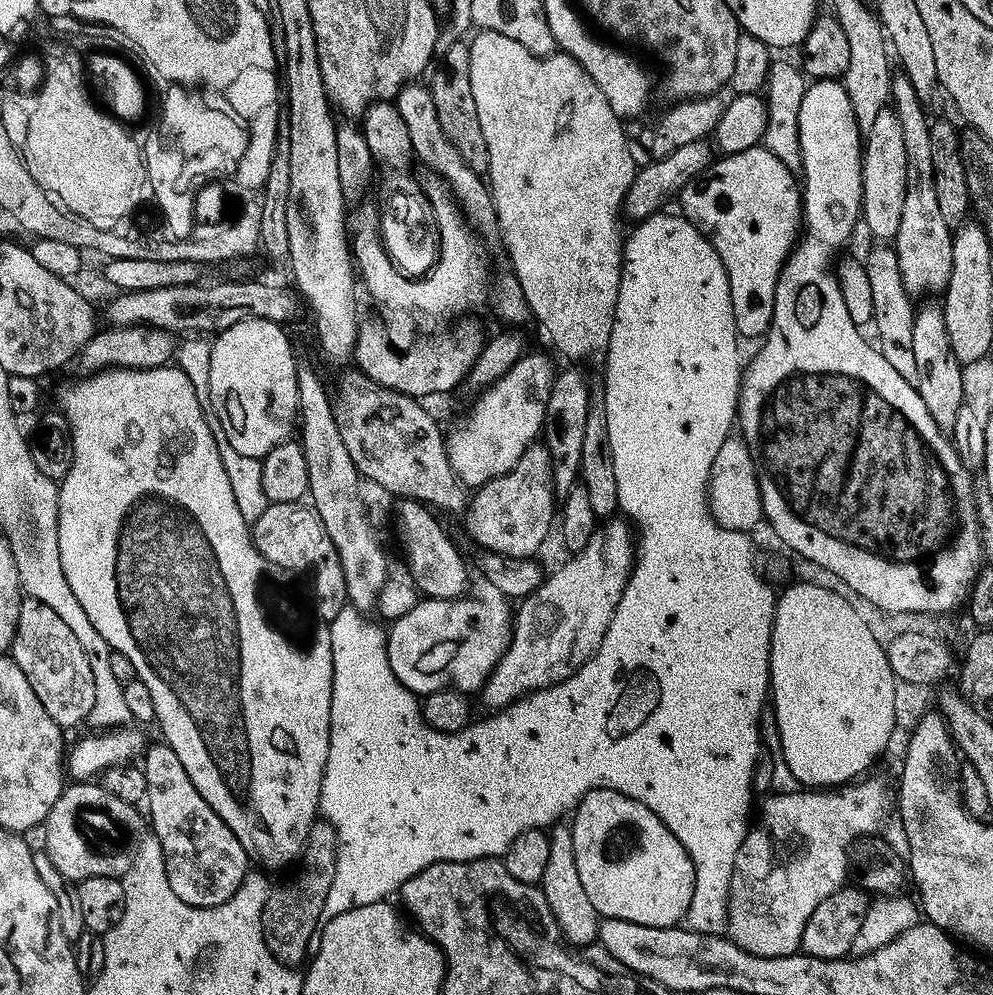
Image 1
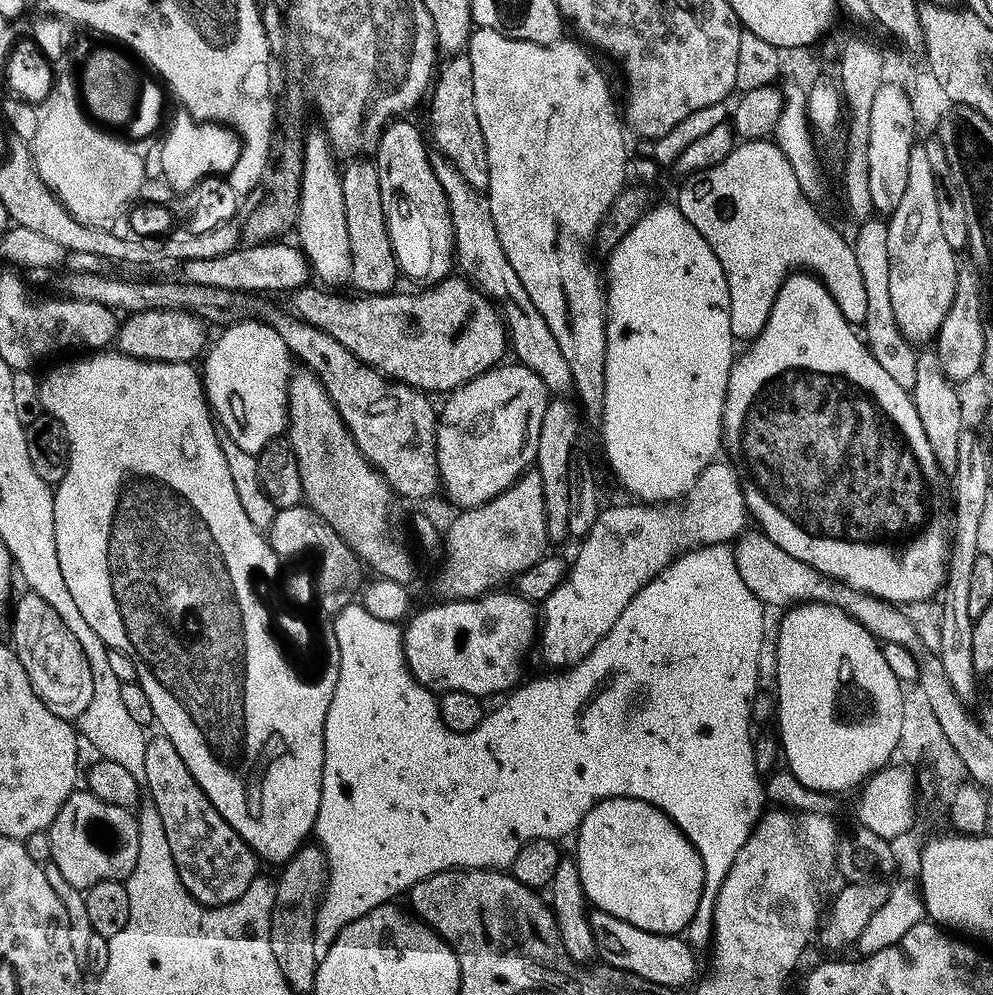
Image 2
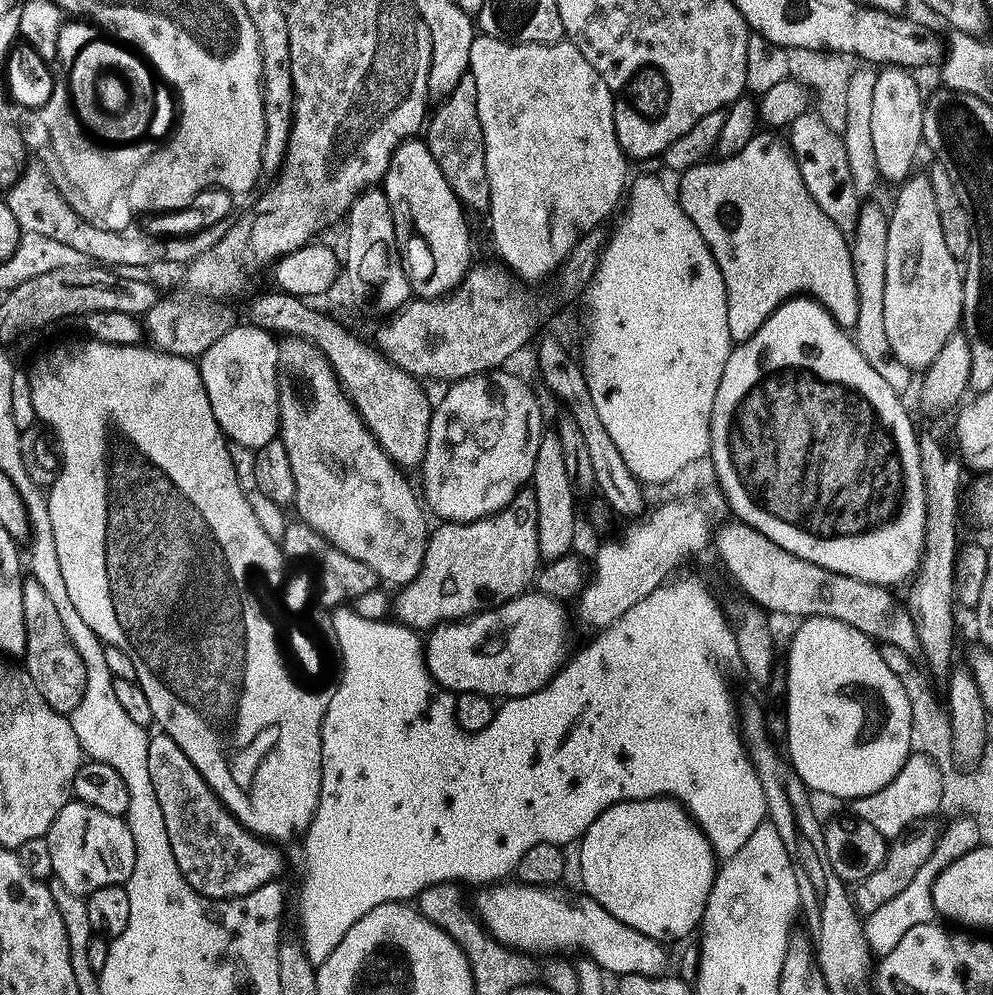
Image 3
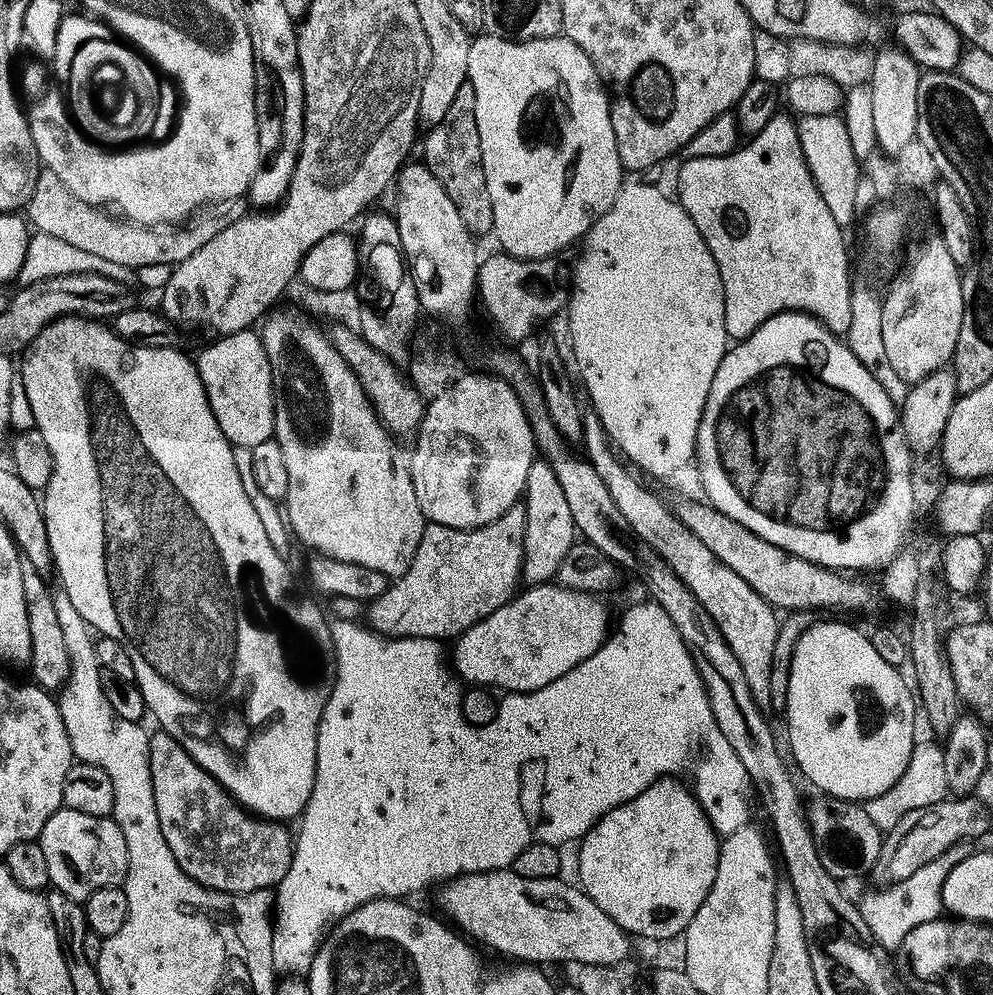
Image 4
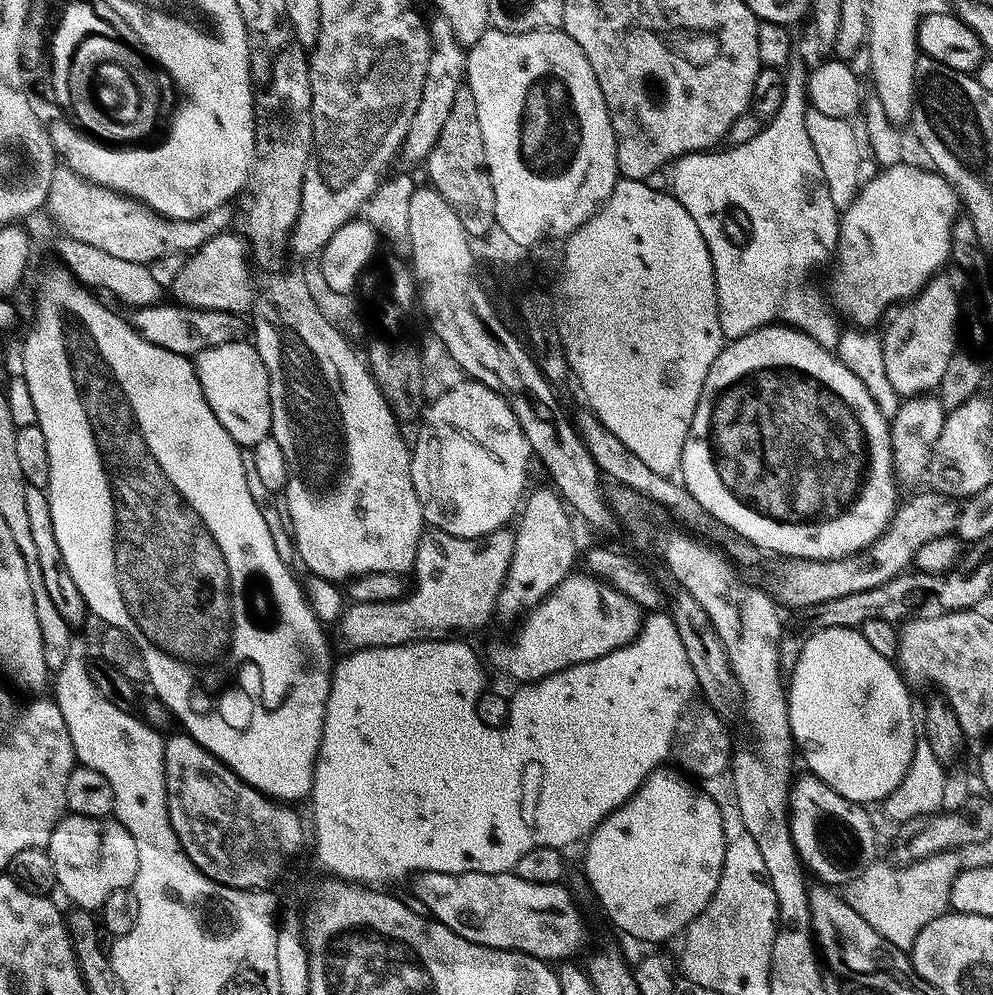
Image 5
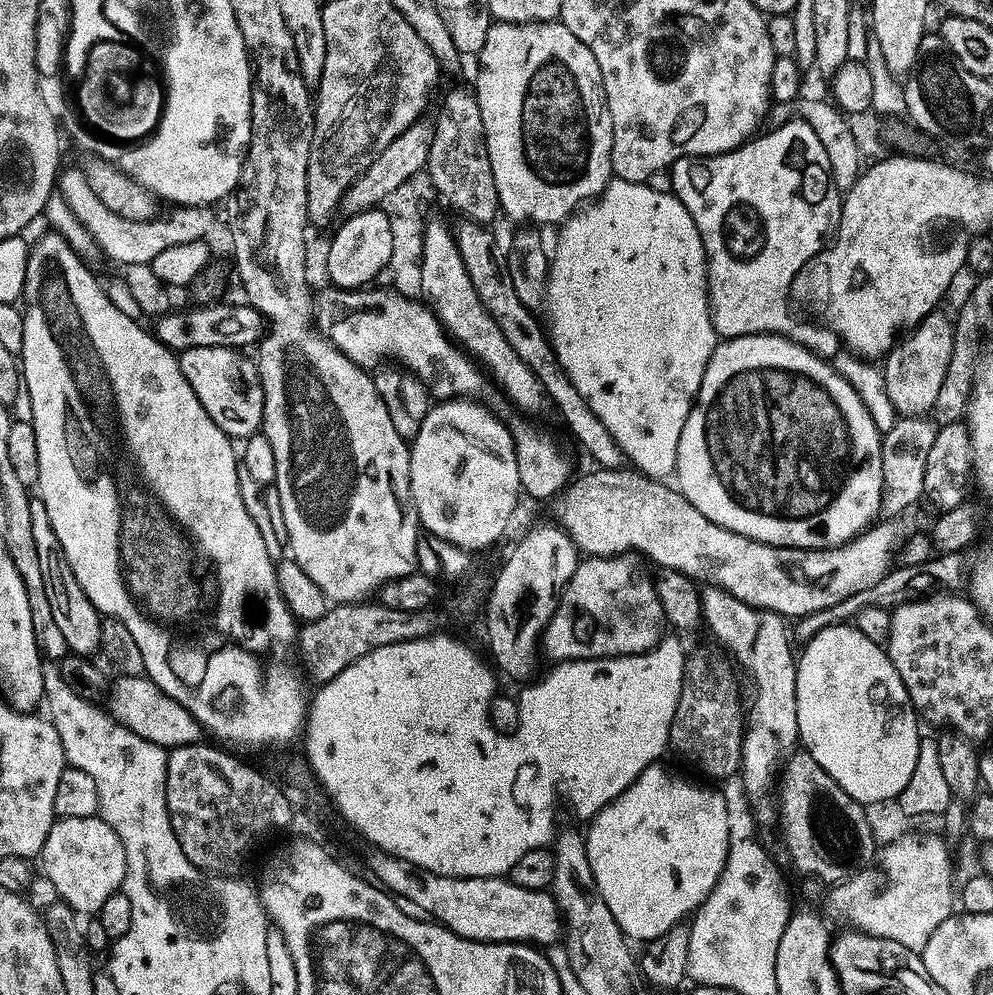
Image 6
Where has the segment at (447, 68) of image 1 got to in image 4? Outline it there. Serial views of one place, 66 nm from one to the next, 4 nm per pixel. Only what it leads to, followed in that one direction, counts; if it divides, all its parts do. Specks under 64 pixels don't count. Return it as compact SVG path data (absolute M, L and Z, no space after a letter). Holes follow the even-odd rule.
M464 83L458 86L458 94L446 110L446 118L438 126L427 129L424 140L423 163L442 182L442 190L450 194L450 202L458 210L462 222L474 234L491 233L494 222L494 206L490 206L490 190L486 190L486 174L482 170L482 146L478 142L478 118L474 114L474 86Z

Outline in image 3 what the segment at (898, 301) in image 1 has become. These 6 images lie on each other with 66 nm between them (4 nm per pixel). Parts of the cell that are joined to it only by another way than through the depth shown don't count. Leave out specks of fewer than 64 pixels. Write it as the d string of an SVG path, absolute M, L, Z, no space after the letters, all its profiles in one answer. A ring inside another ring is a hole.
M876 198L865 199L860 206L856 229L850 234L852 261L854 262L854 286L858 286L858 322L854 329L854 339L862 358L882 374L890 390L901 394L912 384L913 369L898 360L890 350L890 341L886 339L883 302L885 301L886 281L886 244L889 222L889 209L876 201Z

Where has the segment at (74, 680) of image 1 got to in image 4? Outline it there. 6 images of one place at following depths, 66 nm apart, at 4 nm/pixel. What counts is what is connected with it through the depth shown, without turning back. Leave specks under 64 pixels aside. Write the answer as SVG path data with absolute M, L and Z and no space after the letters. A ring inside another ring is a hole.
M21 555L20 565L22 566L22 590L26 594L26 610L30 622L30 642L32 643L32 668L31 679L45 690L63 689L72 674L72 663L66 646L66 634L62 634L62 622L60 621L61 609L56 609L56 600L48 589L49 581L34 566L29 556Z

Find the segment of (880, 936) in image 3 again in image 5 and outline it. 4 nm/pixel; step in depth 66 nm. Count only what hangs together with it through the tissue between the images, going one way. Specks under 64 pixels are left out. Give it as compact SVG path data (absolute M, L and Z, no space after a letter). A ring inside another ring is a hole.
M955 851L917 860L899 869L894 876L888 876L893 868L891 863L888 864L871 863L847 885L846 899L874 931L882 934L882 938L901 950L908 950L926 925L949 911L953 880L962 869Z

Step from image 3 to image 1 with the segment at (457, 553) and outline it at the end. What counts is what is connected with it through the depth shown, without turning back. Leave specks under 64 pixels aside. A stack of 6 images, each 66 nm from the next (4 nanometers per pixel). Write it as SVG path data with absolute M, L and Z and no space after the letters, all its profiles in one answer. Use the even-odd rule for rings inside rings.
M533 442L509 472L475 489L463 519L469 534L481 544L481 549L505 558L522 560L537 555L536 551L543 546L548 531L551 528L553 531L557 512L552 459L543 442Z

